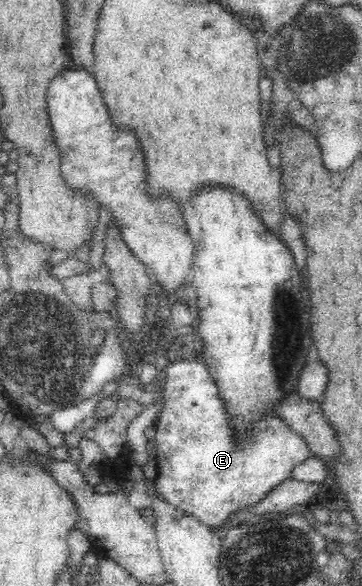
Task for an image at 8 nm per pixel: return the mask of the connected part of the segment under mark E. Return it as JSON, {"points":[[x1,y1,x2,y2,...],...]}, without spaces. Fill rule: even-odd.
{"points":[[196,355,173,356,164,368,162,378,164,385,161,396,164,402,154,422,156,435,153,448,158,464,158,476,153,482,151,492,158,494,182,513,193,516,200,524,218,526,232,514,232,510,236,512,240,508,256,504,258,500,262,500,264,494,268,494,281,481,288,479,296,464,312,456,306,441,290,430,274,411,268,411,266,420,254,426,247,441,236,443,233,423,222,405,216,383,210,378,206,365]]}

